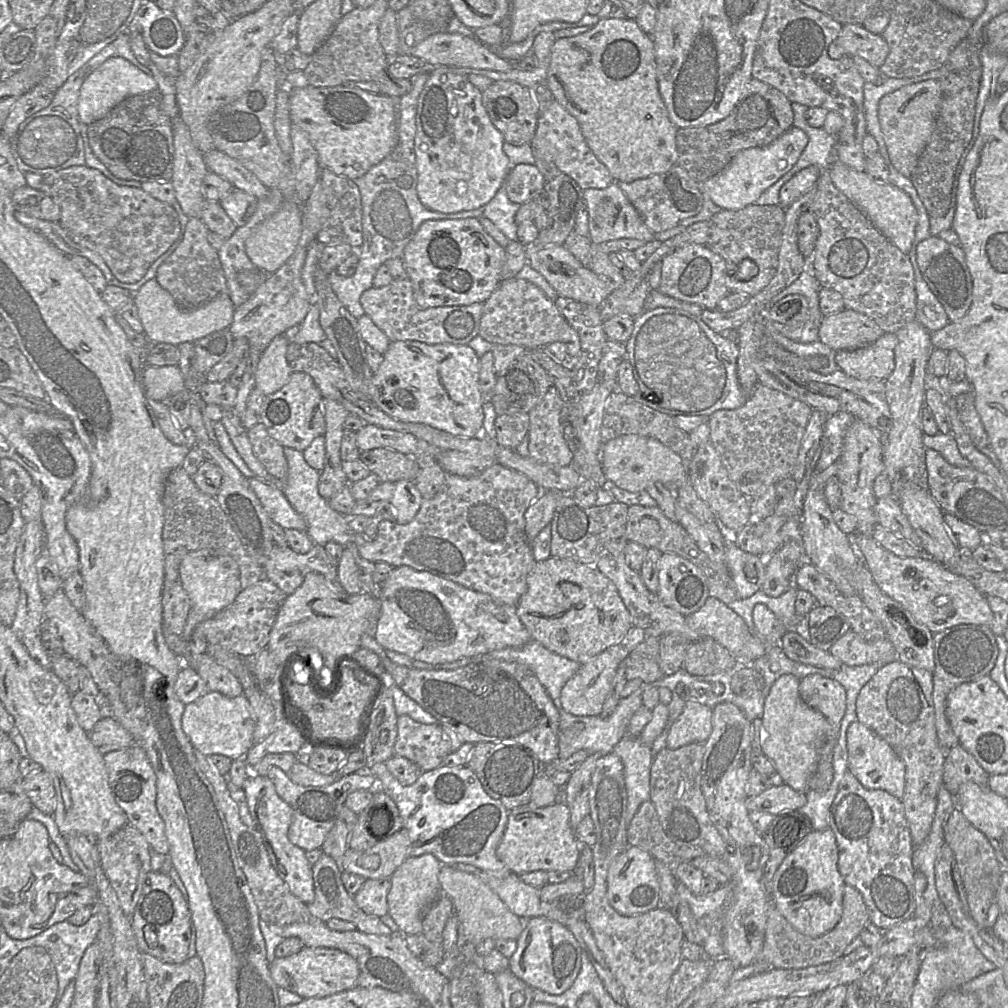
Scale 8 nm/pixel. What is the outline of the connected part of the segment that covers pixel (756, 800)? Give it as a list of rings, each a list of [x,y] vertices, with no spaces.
[[[787,784],[771,785],[759,795],[748,798],[748,812],[758,811],[777,815],[783,811],[798,810],[805,805],[806,793],[798,792]]]

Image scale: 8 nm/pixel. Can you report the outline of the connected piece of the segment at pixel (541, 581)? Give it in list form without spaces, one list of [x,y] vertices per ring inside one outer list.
[[[553,556],[536,562],[516,609],[531,640],[579,664],[618,643],[633,627],[631,615],[609,578],[594,566]]]

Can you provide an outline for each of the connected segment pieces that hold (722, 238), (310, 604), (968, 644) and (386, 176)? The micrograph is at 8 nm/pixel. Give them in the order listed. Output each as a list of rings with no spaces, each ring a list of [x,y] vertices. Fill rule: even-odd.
[[[752,204],[739,210],[722,209],[709,220],[708,238],[705,246],[723,258],[726,263],[726,285],[730,292],[754,296],[763,290],[775,275],[778,264],[778,253],[781,245],[782,231],[785,224],[785,208],[781,205]],[[744,259],[750,259],[758,266],[758,274],[750,281],[736,278],[736,266]]]
[[[309,572],[302,584],[282,602],[270,631],[267,650],[277,665],[283,665],[295,653],[318,656],[322,666],[335,673],[338,657],[360,648],[361,636],[373,632],[380,615],[380,601],[370,593],[348,594],[333,589],[326,578]]]
[[[957,625],[935,633],[933,641],[935,668],[932,673],[932,699],[935,709],[935,727],[938,742],[947,751],[954,746],[960,745],[958,737],[952,730],[945,714],[948,694],[960,684],[989,675],[996,663],[999,649],[995,634],[986,625]]]
[[[422,72],[417,74],[411,80],[411,91],[399,100],[395,100],[398,109],[397,112],[397,131],[398,144],[394,150],[385,157],[379,164],[373,166],[365,175],[353,180],[361,195],[362,206],[362,228],[363,228],[363,244],[360,249],[352,249],[353,252],[358,253],[359,262],[356,272],[351,277],[343,277],[336,271],[328,275],[329,283],[336,294],[339,301],[347,308],[347,310],[357,319],[365,315],[365,311],[361,304],[361,296],[363,292],[373,287],[373,280],[378,268],[385,264],[386,261],[395,258],[401,258],[404,249],[411,241],[413,236],[418,231],[420,225],[428,220],[444,220],[444,219],[464,219],[468,218],[466,212],[459,212],[453,214],[444,214],[434,212],[420,202],[417,194],[417,168],[415,157],[415,135],[416,135],[416,113],[419,96],[424,88],[424,85],[429,77],[430,72]]]

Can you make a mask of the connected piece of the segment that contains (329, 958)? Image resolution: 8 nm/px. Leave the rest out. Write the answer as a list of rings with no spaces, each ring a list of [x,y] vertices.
[[[304,947],[298,953],[275,958],[269,963],[270,974],[278,987],[306,998],[323,998],[357,986],[360,974],[357,961],[349,954],[334,948]]]

